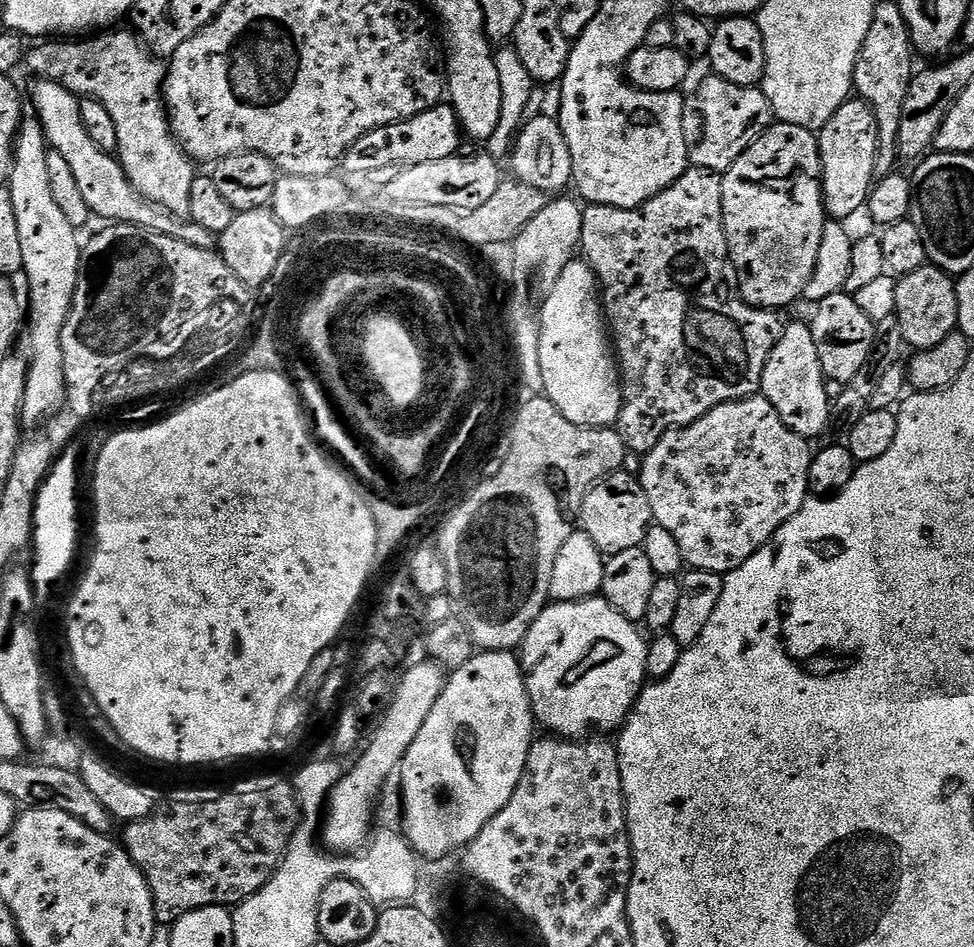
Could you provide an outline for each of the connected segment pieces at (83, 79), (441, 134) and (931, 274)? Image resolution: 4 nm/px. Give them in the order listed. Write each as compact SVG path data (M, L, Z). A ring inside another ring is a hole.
M104 30L87 38L52 38L47 42L37 43L40 44L37 48L27 49L26 68L33 72L31 74L33 77L65 84L76 96L96 100L102 106L106 106L110 118L114 118L114 130L118 130L115 155L134 190L148 203L158 205L172 216L188 218L190 188L194 186L198 168L180 147L176 137L172 135L172 126L168 123L168 109L164 107L165 61L159 56L153 56L144 47L135 31L116 31L120 30Z
M441 102L435 108L426 110L409 120L399 120L397 124L387 124L381 128L370 130L370 134L362 134L354 146L344 155L343 171L367 174L374 170L382 170L382 166L422 166L422 162L442 162L442 158L450 158L461 151L462 129L460 120L451 103Z
M929 262L896 282L896 314L898 326L902 326L902 338L909 349L925 352L937 348L950 333L957 331L958 294L956 280L949 273Z

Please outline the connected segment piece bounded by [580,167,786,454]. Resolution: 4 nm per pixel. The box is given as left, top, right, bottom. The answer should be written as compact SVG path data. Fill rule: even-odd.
M689 167L666 190L662 190L654 198L650 198L640 208L615 208L601 204L588 204L584 208L582 218L582 238L580 248L583 259L596 273L598 287L602 293L604 319L610 329L610 340L614 345L614 355L620 369L620 386L624 390L622 406L615 422L616 433L622 438L625 449L629 453L643 454L649 452L663 438L670 428L684 428L687 424L698 422L710 410L722 406L726 402L745 400L748 396L760 392L760 383L766 362L786 327L785 313L780 310L755 308L740 299L736 283L736 271L732 265L732 257L728 247L728 239L724 233L724 215L722 214L721 177L705 168Z

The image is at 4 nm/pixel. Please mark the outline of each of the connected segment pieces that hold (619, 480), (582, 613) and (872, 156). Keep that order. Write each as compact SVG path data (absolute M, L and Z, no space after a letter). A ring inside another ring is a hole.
M628 470L612 472L604 477L583 493L580 502L579 527L586 534L590 534L590 539L594 546L598 546L601 554L613 556L622 550L641 547L649 528L654 524L650 498L646 498L646 490L639 479L633 473L631 476Z
M599 595L588 600L549 603L530 626L522 645L522 667L535 723L549 728L552 731L549 733L560 738L615 733L632 713L648 676L648 644L636 628L639 627L633 621L627 620Z
M850 98L826 122L826 126L819 129L820 141L820 179L824 189L824 210L833 221L847 221L847 216L852 216L856 211L863 209L872 195L876 171L876 147L878 146L878 122L870 110L870 106L859 98Z

